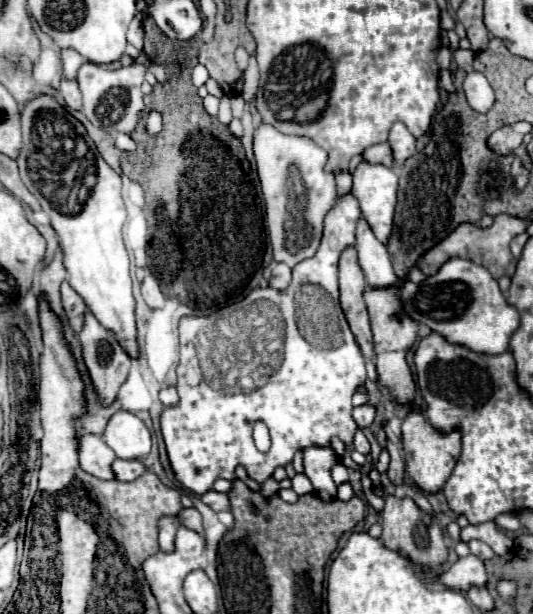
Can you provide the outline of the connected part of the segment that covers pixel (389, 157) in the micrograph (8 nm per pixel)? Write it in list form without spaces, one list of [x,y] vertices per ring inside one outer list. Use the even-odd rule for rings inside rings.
[[[389,142],[369,146],[363,154],[365,154],[365,160],[371,162],[371,164],[383,164],[383,166],[389,166],[389,168],[397,170],[397,164],[395,164],[395,158],[393,158],[393,150],[391,150]]]

